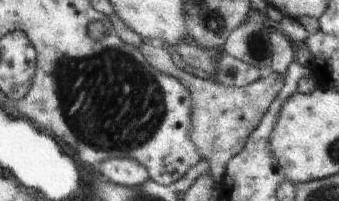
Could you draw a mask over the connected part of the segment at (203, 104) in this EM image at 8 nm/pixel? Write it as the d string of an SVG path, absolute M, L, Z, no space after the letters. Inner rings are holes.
M141 43L140 53L151 66L178 78L189 91L192 100L192 117L189 136L199 154L209 163L209 172L219 185L222 176L227 172L228 162L240 153L247 144L252 132L259 128L260 122L267 116L271 104L284 88L284 76L272 71L264 73L255 82L244 87L229 86L213 80L196 77L177 67L166 46L158 43Z

